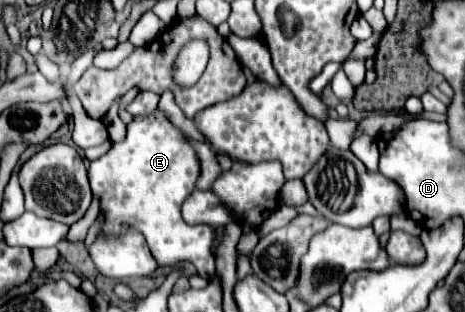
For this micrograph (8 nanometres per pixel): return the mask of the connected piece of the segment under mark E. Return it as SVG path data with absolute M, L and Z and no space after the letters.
M164 113L136 117L128 125L126 139L114 143L106 155L90 163L90 187L92 193L100 197L102 211L106 213L106 223L100 233L118 233L122 223L126 223L146 237L148 249L158 265L192 261L198 275L210 279L216 273L214 231L210 225L190 227L180 215L184 199L196 189L198 175L200 163L194 149L186 143L186 135L176 129Z

